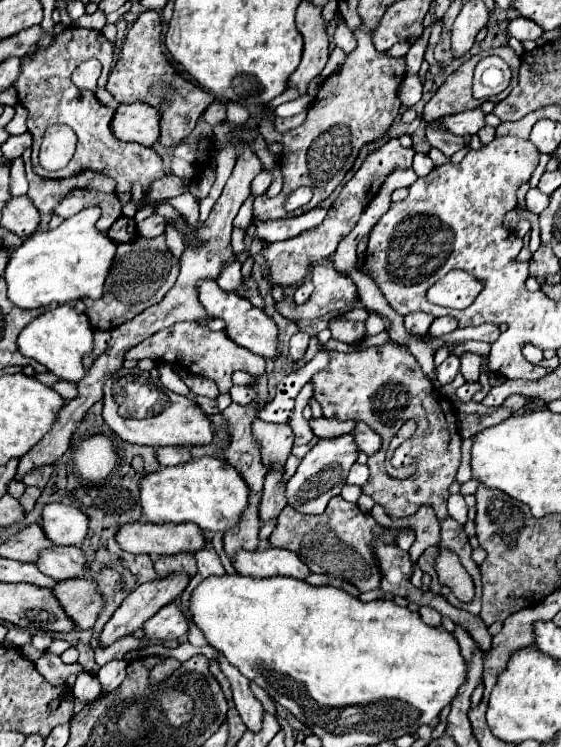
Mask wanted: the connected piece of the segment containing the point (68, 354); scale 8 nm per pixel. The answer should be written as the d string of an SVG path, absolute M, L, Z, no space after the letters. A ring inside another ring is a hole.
M63 304L53 310L47 310L45 314L37 316L35 320L31 320L21 330L21 334L17 338L17 346L19 346L21 354L47 366L47 370L53 372L55 376L77 384L87 374L81 360L93 348L93 328L91 328L89 318L85 314L77 312L69 304Z

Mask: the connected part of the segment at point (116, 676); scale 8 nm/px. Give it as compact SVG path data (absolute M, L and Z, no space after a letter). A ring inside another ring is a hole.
M117 660L117 662L105 664L105 666L97 672L97 680L101 682L101 692L99 692L99 696L97 696L95 700L91 700L87 706L95 704L97 700L101 700L101 698L105 698L107 694L111 694L113 690L117 690L119 684L121 684L123 678L125 678L125 668L127 668L127 662L125 662L125 660Z

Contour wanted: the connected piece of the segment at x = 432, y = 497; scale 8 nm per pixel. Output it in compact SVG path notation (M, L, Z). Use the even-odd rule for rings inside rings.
M387 342L387 344L383 344L383 346L375 346L375 348L369 348L369 350L357 352L357 354L355 354L355 352L329 352L329 356L331 356L329 364L327 364L323 370L319 370L319 372L309 380L309 382L313 384L313 398L321 404L323 416L340 421L361 420L361 422L369 424L369 428L373 428L373 430L381 436L381 440L383 440L381 450L379 450L375 456L371 454L369 460L367 460L371 478L367 480L367 486L363 486L361 490L363 490L367 496L371 496L377 504L381 504L381 506L387 510L387 514L389 514L391 518L411 516L411 514L415 514L415 510L419 510L419 506L431 506L431 508L435 510L435 514L437 514L437 518L439 518L439 522L441 522L441 546L453 550L453 552L461 558L465 570L471 574L471 578L473 578L473 582L475 582L475 590L477 590L477 592L475 592L475 600L473 600L471 604L463 604L463 602L454 597L454 594L448 587L439 584L437 573L434 569L437 552L423 552L421 558L417 560L417 566L419 566L423 572L431 574L432 581L429 590L431 590L433 594L440 594L453 606L463 608L463 610L467 610L467 612L471 612L471 614L477 616L479 610L481 610L481 574L479 574L479 566L471 560L471 550L473 550L473 548L471 548L471 544L469 544L469 538L467 538L463 526L461 526L459 522L455 522L455 520L447 514L447 498L449 498L447 488L449 488L449 484L455 480L457 468L459 468L459 464L461 464L461 436L459 436L459 430L457 430L457 410L455 410L455 406L453 406L445 396L443 396L443 400L441 400L441 396L439 396L439 392L433 388L431 380L421 372L421 366L419 366L419 362L415 360L415 356L413 356L409 350L401 348L399 344ZM409 418L415 420L417 426L421 426L425 468L423 468L423 472L417 472L415 476L411 476L411 478L407 478L407 480L393 480L393 478L389 478L387 472L385 472L385 452L387 452L387 446L389 446L389 442L391 442L391 438L393 438L393 434L395 434L395 426L403 426L403 422L409 420Z

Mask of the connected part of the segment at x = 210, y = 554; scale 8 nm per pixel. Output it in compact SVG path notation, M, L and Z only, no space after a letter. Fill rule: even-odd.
M207 536L205 548L195 552L195 560L197 560L197 574L195 574L195 578L191 580L191 584L187 586L187 590L185 590L183 596L181 596L181 608L183 608L183 610L187 610L187 606L189 606L189 596L191 596L193 588L195 588L201 580L205 580L207 576L223 576L223 574L225 574L225 568L223 568L221 560L219 560L219 556L217 556L213 544L211 544L211 536Z

